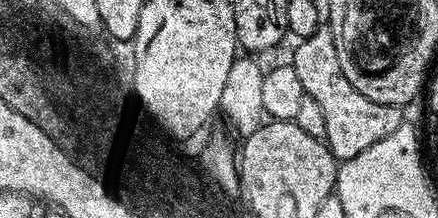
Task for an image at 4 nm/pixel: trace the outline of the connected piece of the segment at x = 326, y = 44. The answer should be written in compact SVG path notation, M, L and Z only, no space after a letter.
M321 28L318 32L314 32L314 36L297 41L295 45L296 51L290 58L290 64L294 68L294 72L298 72L298 80L302 80L305 95L318 100L318 108L322 108L322 116L326 116L326 132L324 135L326 145L331 150L333 158L347 160L358 156L360 152L365 152L371 145L377 144L386 136L390 136L395 129L398 129L406 121L405 111L401 107L378 104L374 100L362 96L362 92L358 92L358 88L354 88L354 84L350 84L350 80L346 80L346 72L342 72L342 64L338 60L336 37L332 34L331 29Z

